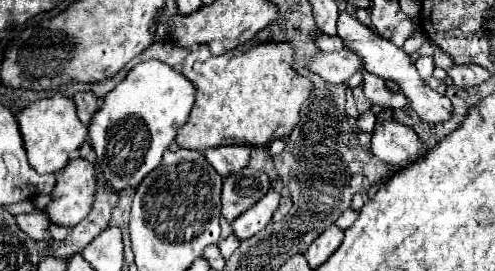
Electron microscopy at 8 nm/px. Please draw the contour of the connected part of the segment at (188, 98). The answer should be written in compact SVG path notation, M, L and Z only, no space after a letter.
M161 60L139 62L129 70L129 74L103 98L103 104L89 124L89 136L97 154L97 166L101 168L109 186L113 186L115 190L137 188L139 182L161 164L163 152L169 150L171 142L177 136L177 130L187 122L189 112L195 106L195 94L195 84Z

